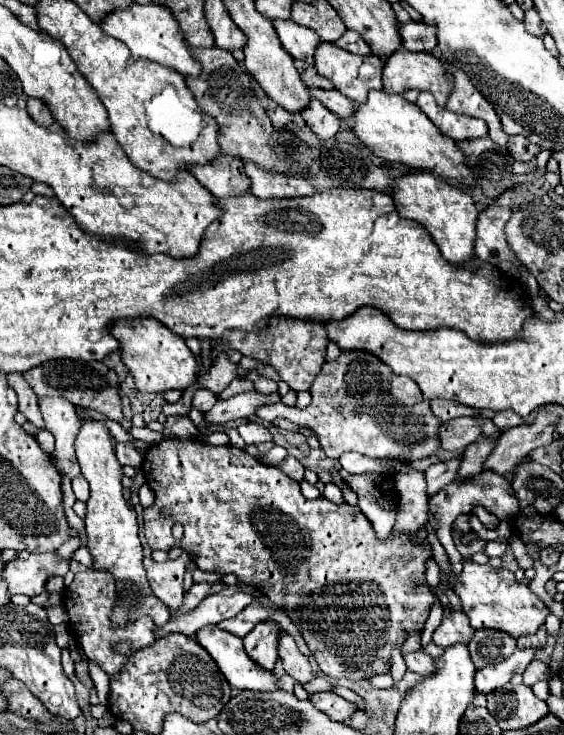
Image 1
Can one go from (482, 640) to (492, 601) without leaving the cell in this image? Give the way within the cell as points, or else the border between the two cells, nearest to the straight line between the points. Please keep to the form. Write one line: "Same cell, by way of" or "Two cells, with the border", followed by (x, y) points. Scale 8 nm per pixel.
Two cells, with the border (476, 630), (492, 629), (500, 632), (504, 631), (504, 634), (509, 634), (513, 639), (516, 640)

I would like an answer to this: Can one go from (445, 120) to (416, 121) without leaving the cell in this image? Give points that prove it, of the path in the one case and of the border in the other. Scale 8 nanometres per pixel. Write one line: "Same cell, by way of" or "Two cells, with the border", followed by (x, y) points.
Two cells, with the border (416, 103), (419, 109), (436, 125), (436, 128), (439, 128), (443, 135), (448, 135), (457, 142)

